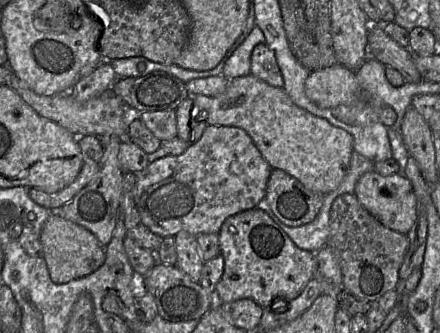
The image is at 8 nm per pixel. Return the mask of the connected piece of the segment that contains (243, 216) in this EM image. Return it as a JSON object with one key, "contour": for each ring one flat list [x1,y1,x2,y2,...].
{"contour":[[258,207,229,216,218,236,224,271,215,288,217,304,251,299,263,309,277,302,288,307,288,302,296,299,314,276,316,254,298,248]]}

